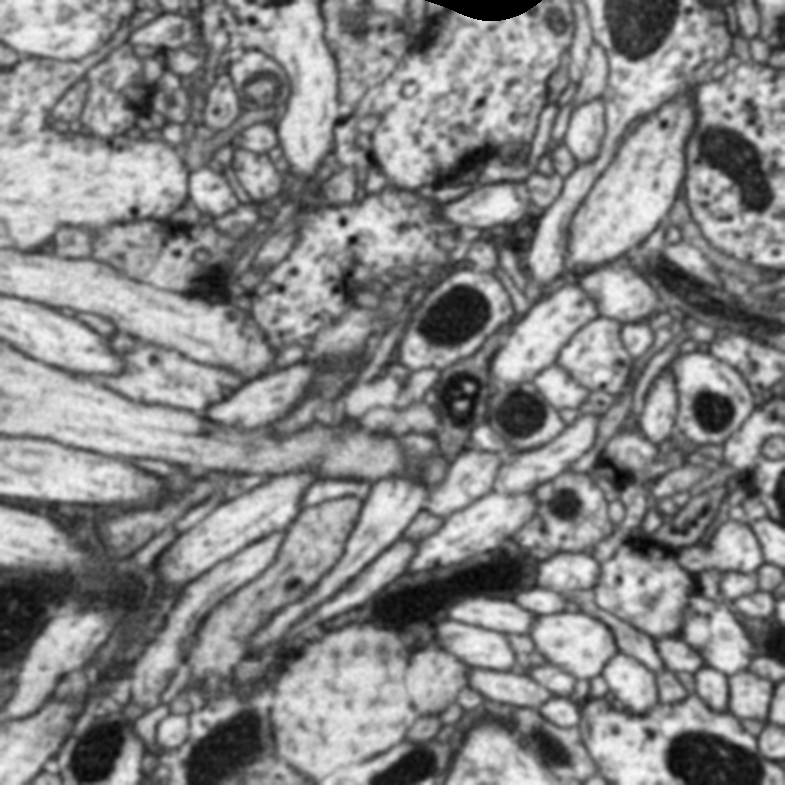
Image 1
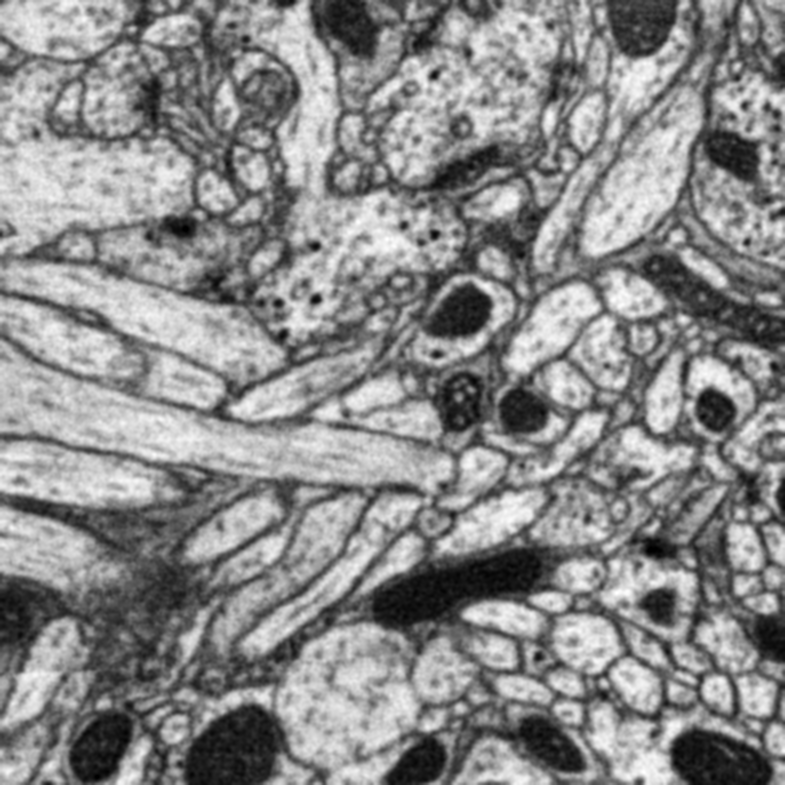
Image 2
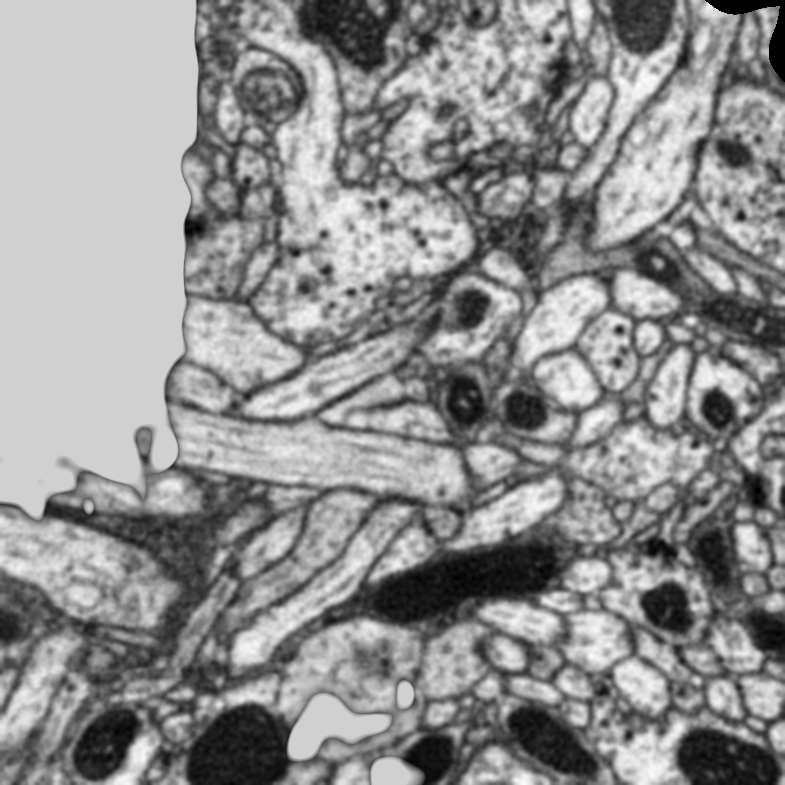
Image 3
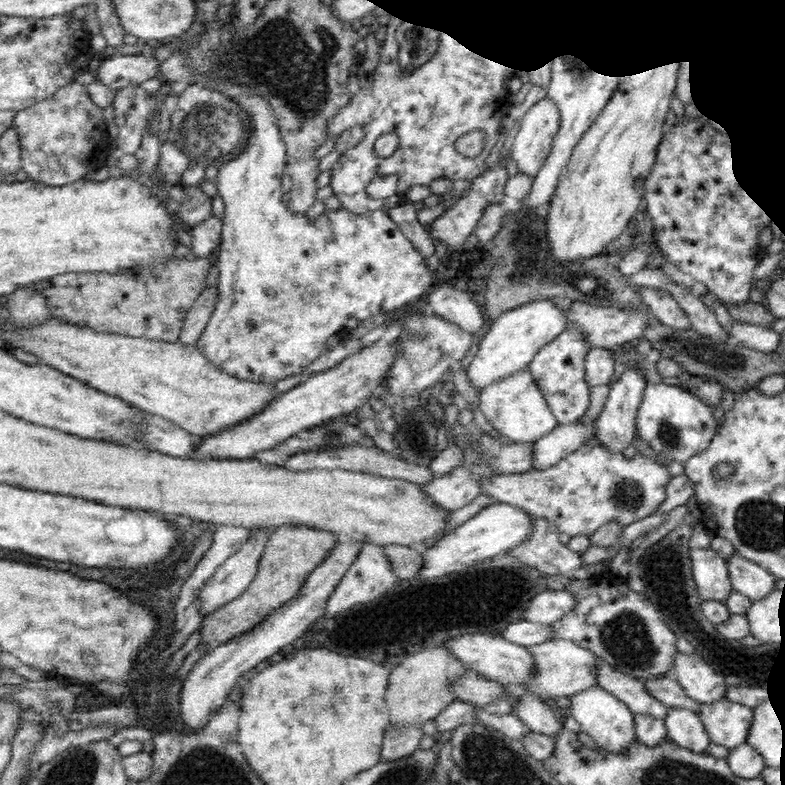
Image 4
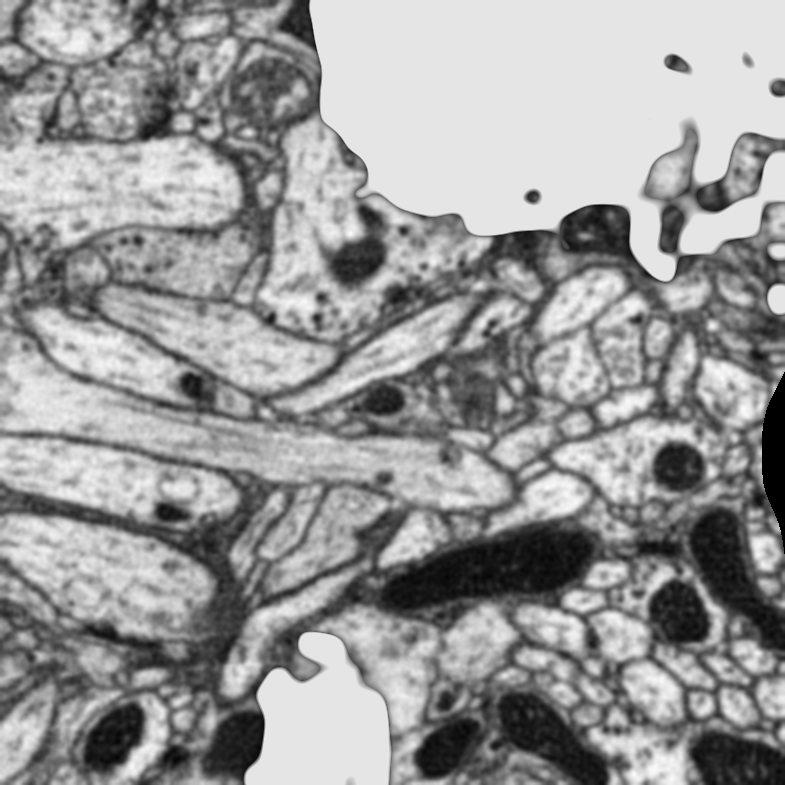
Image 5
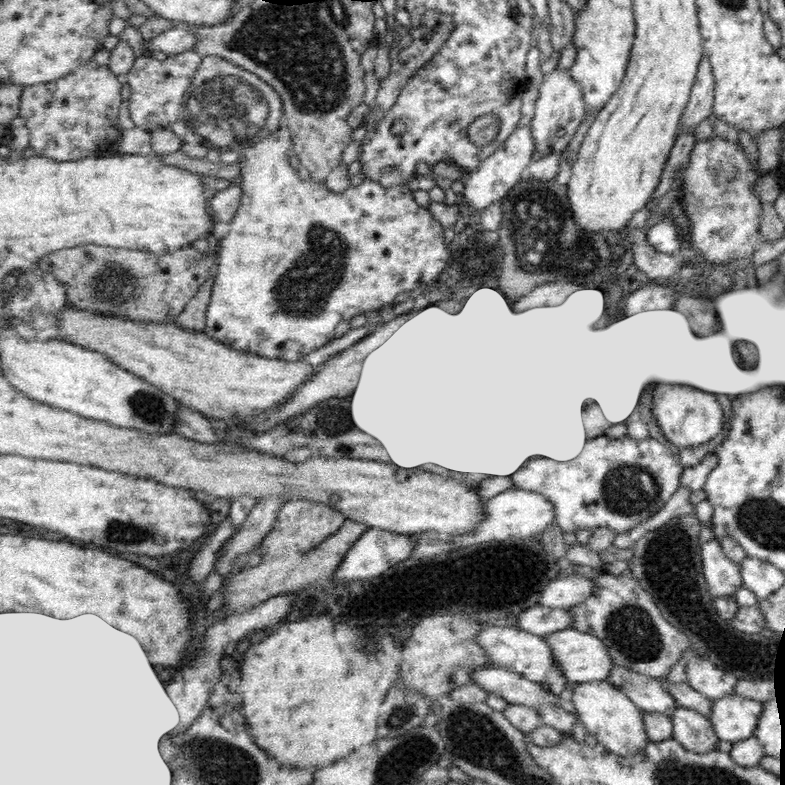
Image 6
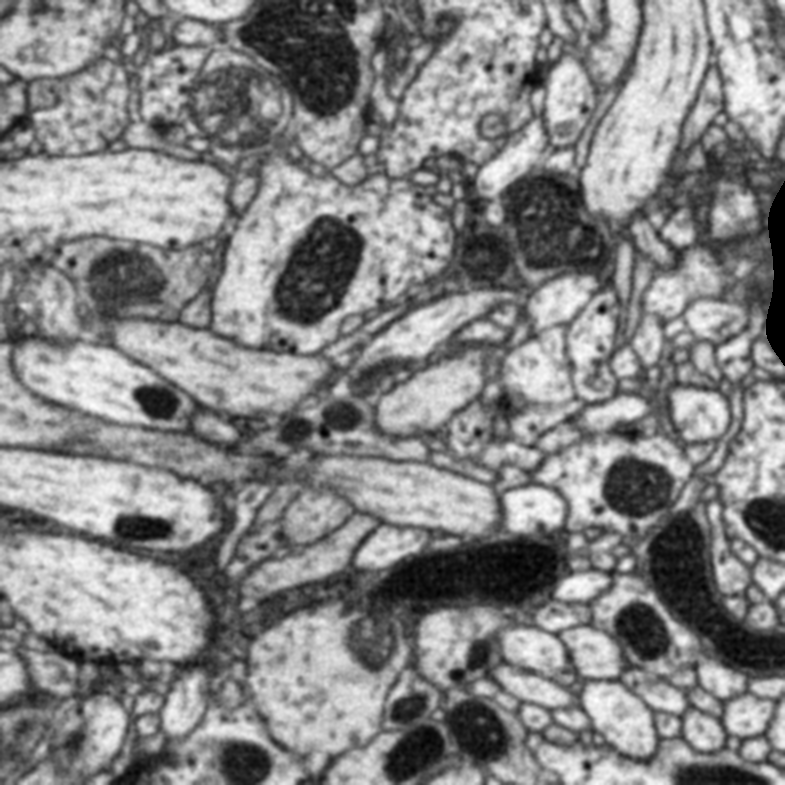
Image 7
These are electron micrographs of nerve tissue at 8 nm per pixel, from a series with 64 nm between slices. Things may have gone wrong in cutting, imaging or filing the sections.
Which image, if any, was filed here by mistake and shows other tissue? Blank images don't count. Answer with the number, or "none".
none

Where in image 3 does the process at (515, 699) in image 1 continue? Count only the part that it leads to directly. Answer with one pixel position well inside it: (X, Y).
(534, 690)

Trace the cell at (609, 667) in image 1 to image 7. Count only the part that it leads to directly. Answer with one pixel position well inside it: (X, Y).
(625, 722)

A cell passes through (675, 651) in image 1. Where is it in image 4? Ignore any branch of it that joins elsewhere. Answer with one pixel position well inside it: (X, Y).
(663, 688)

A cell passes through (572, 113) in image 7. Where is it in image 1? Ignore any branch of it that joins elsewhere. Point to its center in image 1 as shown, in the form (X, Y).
(585, 134)

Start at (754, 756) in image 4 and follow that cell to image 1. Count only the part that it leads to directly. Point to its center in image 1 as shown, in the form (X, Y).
(774, 743)

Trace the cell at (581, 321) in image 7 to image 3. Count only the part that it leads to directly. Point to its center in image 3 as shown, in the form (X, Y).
(606, 343)

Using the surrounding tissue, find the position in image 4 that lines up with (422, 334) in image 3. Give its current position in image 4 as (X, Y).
(368, 370)

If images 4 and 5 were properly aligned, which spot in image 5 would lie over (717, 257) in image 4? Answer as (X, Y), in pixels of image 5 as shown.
(774, 230)

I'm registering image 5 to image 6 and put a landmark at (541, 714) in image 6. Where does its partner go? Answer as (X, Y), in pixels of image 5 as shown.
(592, 693)

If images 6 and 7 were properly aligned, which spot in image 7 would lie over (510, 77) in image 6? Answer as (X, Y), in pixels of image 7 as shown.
(518, 74)

